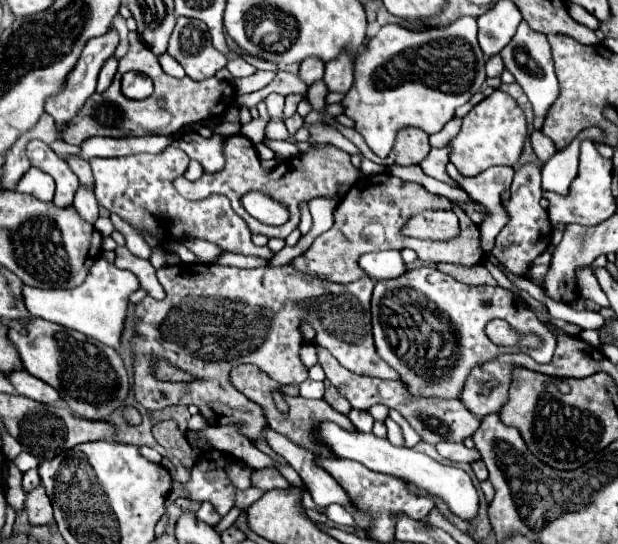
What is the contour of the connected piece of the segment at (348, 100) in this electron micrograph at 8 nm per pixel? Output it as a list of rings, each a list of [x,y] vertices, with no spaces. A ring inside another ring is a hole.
[[[462,16],[444,28],[444,36],[456,40],[440,38],[440,28],[420,30],[420,28],[406,28],[400,24],[386,24],[374,38],[370,38],[366,50],[356,60],[354,84],[342,104],[346,108],[344,114],[356,122],[356,130],[364,136],[366,144],[376,156],[386,158],[390,154],[396,140],[396,132],[404,126],[416,126],[428,134],[440,132],[444,124],[454,118],[456,108],[466,104],[478,90],[482,90],[486,80],[484,72],[486,56],[478,46],[476,32],[478,32],[476,18]]]

